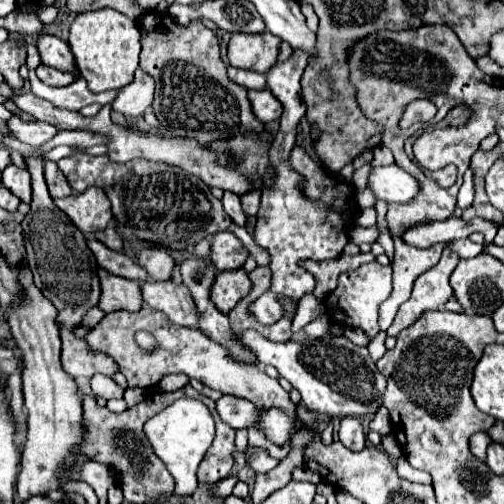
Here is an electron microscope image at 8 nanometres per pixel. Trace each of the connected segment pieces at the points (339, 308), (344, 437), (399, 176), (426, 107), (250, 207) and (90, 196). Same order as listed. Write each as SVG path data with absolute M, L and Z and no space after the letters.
M376 261L364 263L354 271L340 273L338 287L324 299L328 305L328 315L332 323L342 327L356 327L362 329L370 339L374 339L380 331L378 327L378 307L390 297L392 293L392 267L380 265Z
M342 419L340 423L340 441L352 449L352 451L360 451L364 449L364 443L366 443L366 435L364 435L364 429L360 425L358 419Z
M398 165L372 167L368 175L368 187L382 201L406 203L418 195L418 183Z
M420 99L420 101L410 101L402 113L400 119L400 127L410 127L418 121L430 121L436 115L436 105L432 105L432 101L428 99Z
M244 193L244 197L240 197L242 201L242 209L246 215L256 215L258 207L260 207L260 193Z
M90 187L84 193L74 193L70 197L56 199L54 203L86 235L106 229L108 221L112 219L110 201L108 201L104 189L100 189L100 187Z

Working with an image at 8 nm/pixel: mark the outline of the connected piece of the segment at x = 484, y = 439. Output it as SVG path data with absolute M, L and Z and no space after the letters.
M476 433L470 439L470 451L478 457L478 459L486 459L486 449L488 445L492 445L492 437L488 433Z

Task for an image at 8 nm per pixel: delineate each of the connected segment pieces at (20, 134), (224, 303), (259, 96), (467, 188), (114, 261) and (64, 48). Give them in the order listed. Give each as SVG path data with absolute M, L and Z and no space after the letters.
M14 115L8 121L8 129L16 139L20 139L28 145L34 145L34 147L40 147L40 145L48 143L48 139L52 139L54 133L60 133L54 125L48 125L44 121L24 121L18 115Z
M244 269L222 271L212 283L212 303L226 315L250 291L250 279Z
M264 89L264 91L248 91L248 97L250 97L250 103L252 103L254 115L256 115L262 123L276 121L276 119L282 115L282 105L280 105L280 101L270 93L270 89Z
M468 171L468 173L464 175L464 183L462 183L462 187L460 187L456 205L458 205L460 209L466 209L466 207L472 205L472 199L474 199L474 183L472 183L472 171Z
M88 237L88 247L92 249L98 265L102 269L106 269L112 275L120 275L126 279L136 279L136 281L144 281L148 279L148 275L138 275L138 273L146 273L140 265L134 263L134 259L130 259L128 255L120 253L120 251L112 251L106 245L100 245L100 241L90 239Z
M40 35L38 37L38 51L44 65L50 65L54 69L60 69L64 73L72 73L74 77L80 77L76 73L76 61L72 57L72 49L66 41L62 41L56 35Z

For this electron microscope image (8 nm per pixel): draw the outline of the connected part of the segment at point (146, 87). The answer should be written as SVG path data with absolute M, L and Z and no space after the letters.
M136 71L134 81L118 91L112 101L112 109L126 117L140 117L150 105L154 97L154 81L144 71Z

